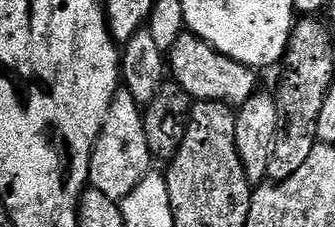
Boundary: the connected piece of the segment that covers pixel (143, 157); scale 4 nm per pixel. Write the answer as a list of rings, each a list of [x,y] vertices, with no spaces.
[[[120,88],[111,101],[111,106],[95,140],[95,150],[91,153],[90,188],[109,195],[109,199],[122,203],[141,181],[152,172],[153,158],[149,151],[149,139],[145,139],[144,110],[129,95],[129,91]]]

